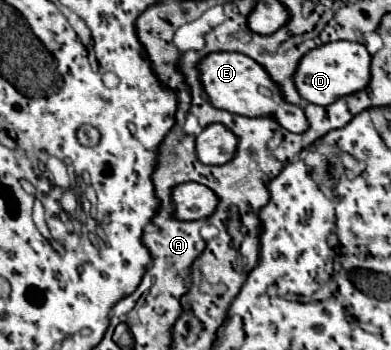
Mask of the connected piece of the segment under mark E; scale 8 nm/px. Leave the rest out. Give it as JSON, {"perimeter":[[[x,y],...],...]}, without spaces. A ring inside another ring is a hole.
{"perimeter":[[[211,53],[201,63],[201,83],[205,87],[207,99],[217,107],[229,113],[245,115],[245,117],[273,117],[281,127],[291,133],[303,133],[307,129],[307,117],[301,107],[289,105],[285,97],[281,97],[281,87],[253,61],[243,53]],[[261,89],[269,89],[273,95],[267,97]]]}

